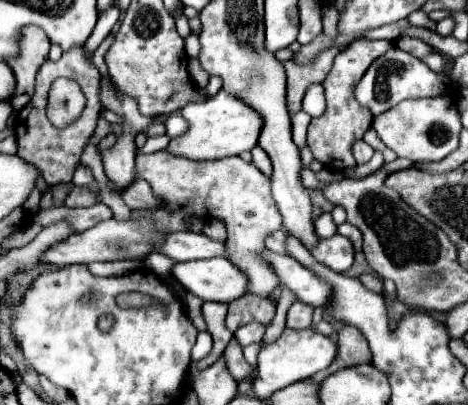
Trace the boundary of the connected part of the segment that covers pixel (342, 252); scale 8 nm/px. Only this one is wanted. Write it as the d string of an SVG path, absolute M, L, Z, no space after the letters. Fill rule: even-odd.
M335 233L329 239L319 239L317 245L311 247L309 251L315 257L315 261L323 263L325 267L329 267L337 273L343 273L353 265L353 255L355 255L353 245L347 237L343 237L339 233Z

